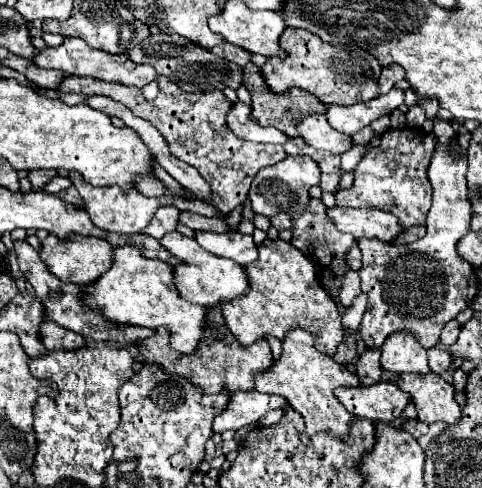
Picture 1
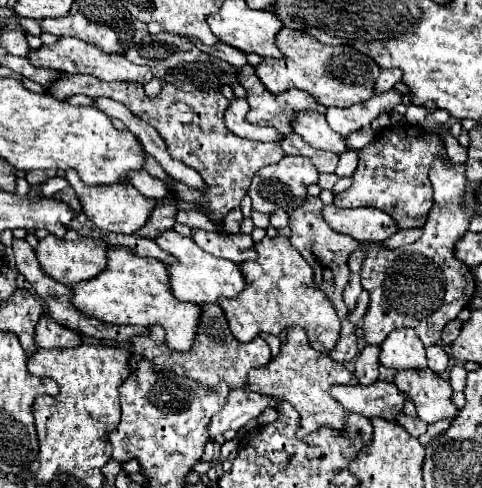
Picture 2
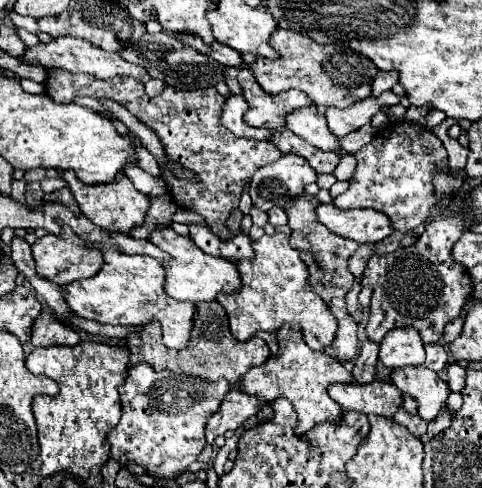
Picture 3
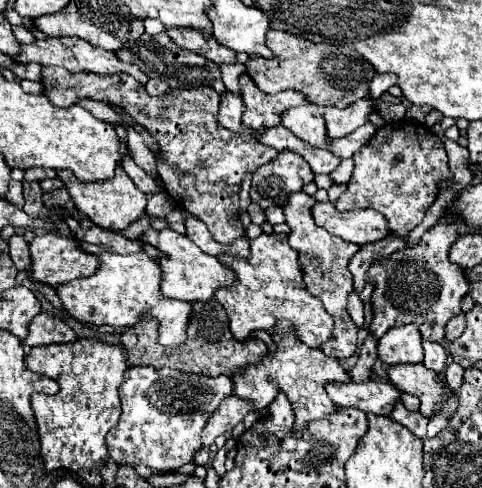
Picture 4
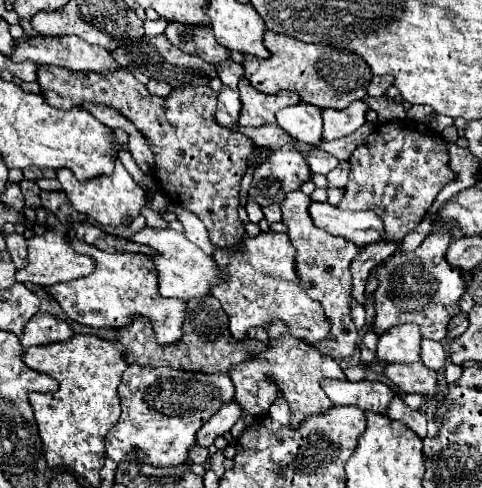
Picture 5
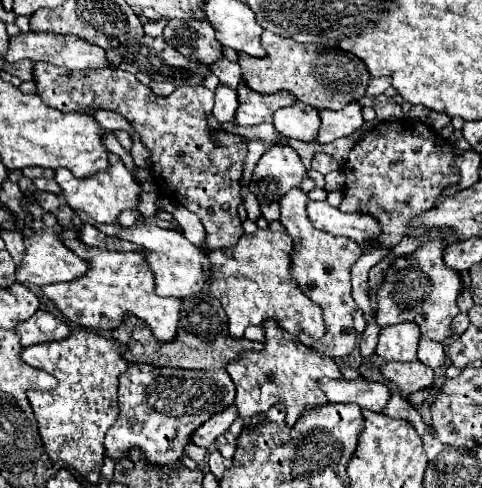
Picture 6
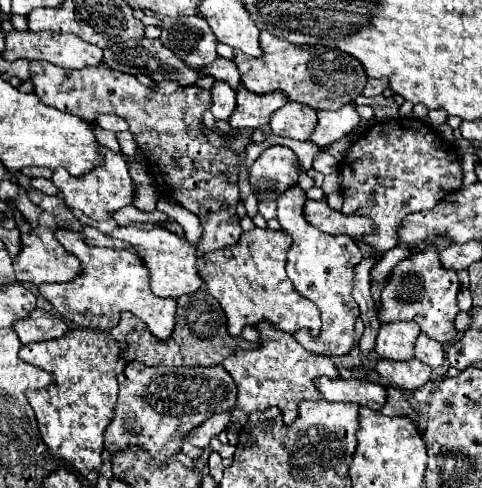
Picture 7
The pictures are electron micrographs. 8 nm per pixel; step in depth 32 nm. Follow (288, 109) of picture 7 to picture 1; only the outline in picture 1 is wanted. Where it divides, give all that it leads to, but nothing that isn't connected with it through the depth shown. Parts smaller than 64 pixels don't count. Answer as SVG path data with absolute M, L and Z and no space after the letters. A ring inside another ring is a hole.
M324 114L304 116L298 124L298 134L304 138L306 144L318 150L328 150L332 154L342 154L352 148L352 140L348 134L336 132Z

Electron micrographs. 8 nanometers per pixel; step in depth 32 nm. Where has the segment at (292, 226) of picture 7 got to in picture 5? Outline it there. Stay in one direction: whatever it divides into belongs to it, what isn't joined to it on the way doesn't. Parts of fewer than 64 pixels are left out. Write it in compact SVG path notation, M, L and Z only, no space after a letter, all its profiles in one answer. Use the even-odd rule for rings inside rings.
M302 190L288 192L282 204L282 222L288 226L290 242L296 248L296 274L300 276L300 284L312 300L318 300L322 304L324 314L328 316L328 322L332 324L330 334L320 344L314 344L314 348L324 356L350 358L356 348L356 336L358 336L352 316L350 316L350 310L352 310L350 262L362 252L362 248L358 248L350 240L332 236L316 228L308 214L310 202L312 202L310 196L304 194Z

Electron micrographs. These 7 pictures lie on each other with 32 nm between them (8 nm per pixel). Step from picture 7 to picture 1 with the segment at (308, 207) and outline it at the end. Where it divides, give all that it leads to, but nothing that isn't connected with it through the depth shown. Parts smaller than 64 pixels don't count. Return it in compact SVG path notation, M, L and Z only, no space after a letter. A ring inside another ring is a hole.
M328 208L328 218L340 232L352 234L356 240L360 238L378 238L378 240L394 240L402 226L396 216L378 208Z

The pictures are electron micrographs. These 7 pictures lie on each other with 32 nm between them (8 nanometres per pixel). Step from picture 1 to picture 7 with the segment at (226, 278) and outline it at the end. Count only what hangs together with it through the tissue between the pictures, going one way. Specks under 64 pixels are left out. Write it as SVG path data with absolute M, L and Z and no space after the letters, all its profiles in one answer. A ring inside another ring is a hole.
M160 224L116 226L108 236L128 242L134 248L134 252L140 256L140 260L144 260L144 266L148 268L148 274L150 274L150 288L156 296L178 298L182 294L196 292L204 284L196 268L196 262L198 262L196 248L188 244L184 238L178 238L170 230L162 228Z

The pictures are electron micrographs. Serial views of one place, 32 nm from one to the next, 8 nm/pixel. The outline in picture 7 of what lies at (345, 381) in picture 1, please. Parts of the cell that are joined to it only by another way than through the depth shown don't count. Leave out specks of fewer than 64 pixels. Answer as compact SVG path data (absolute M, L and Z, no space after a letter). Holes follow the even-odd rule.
M268 322L254 326L260 332L260 348L256 350L236 350L228 360L224 360L224 368L230 372L238 386L238 402L236 406L242 408L246 414L266 410L276 406L286 424L298 416L298 402L300 400L320 400L320 392L314 388L314 378L318 376L338 376L336 366L328 356L314 354L304 350L288 332L272 328Z

